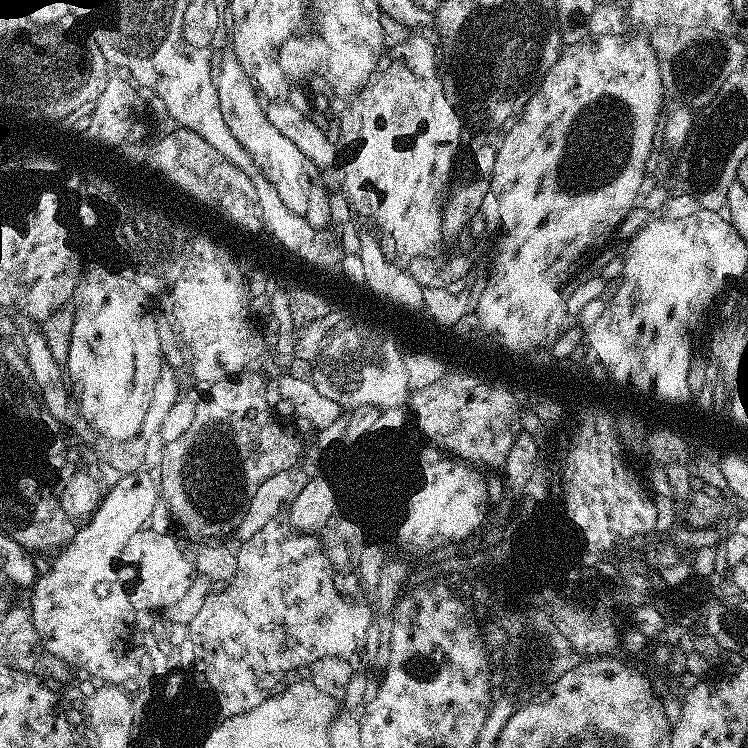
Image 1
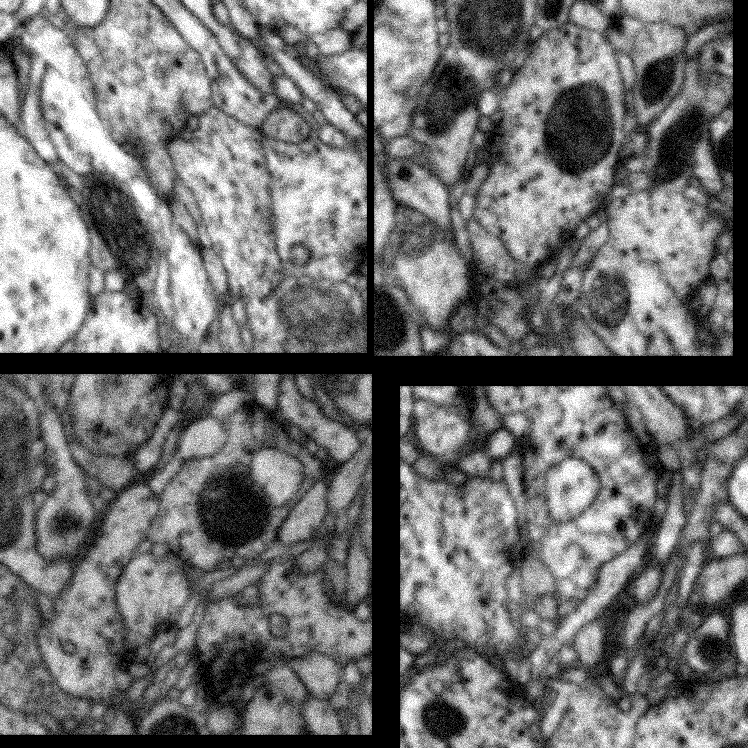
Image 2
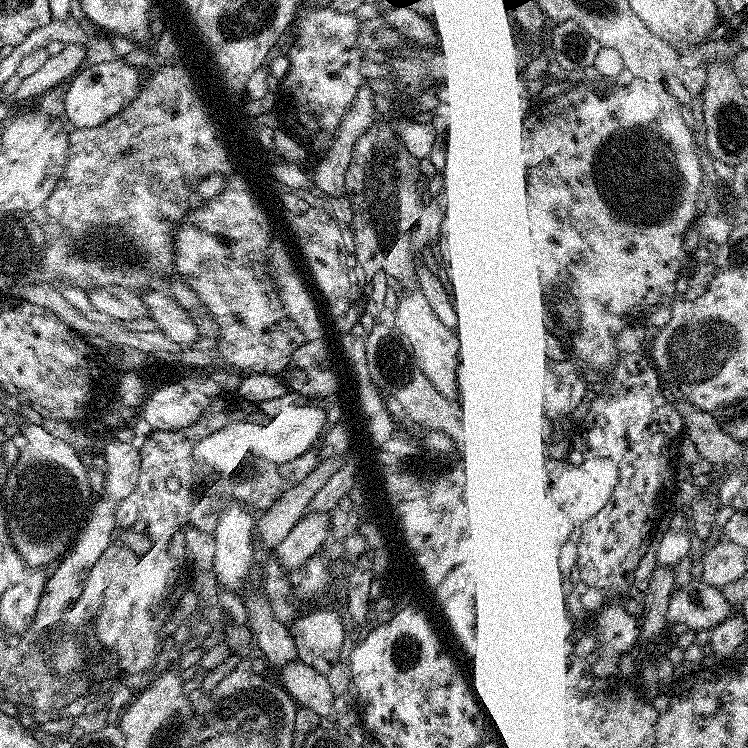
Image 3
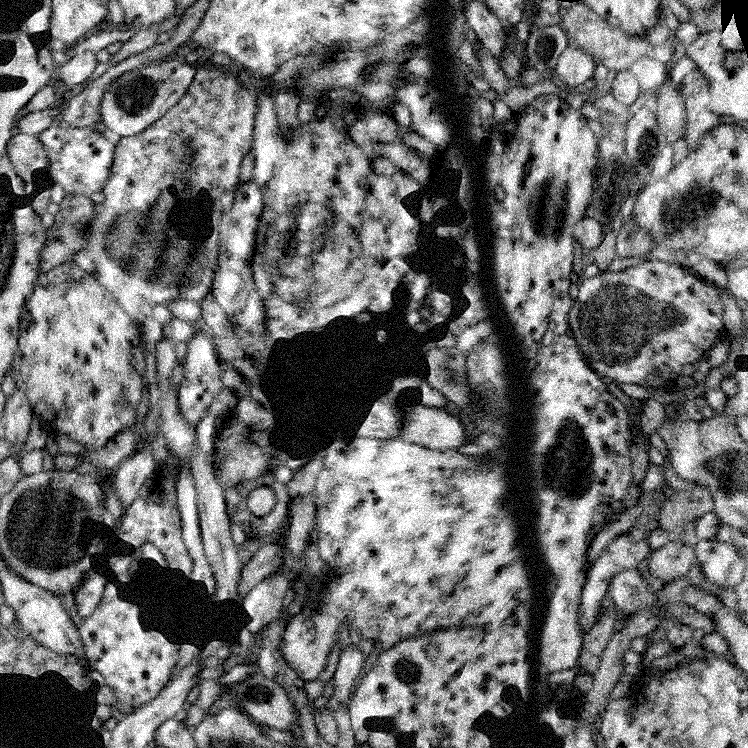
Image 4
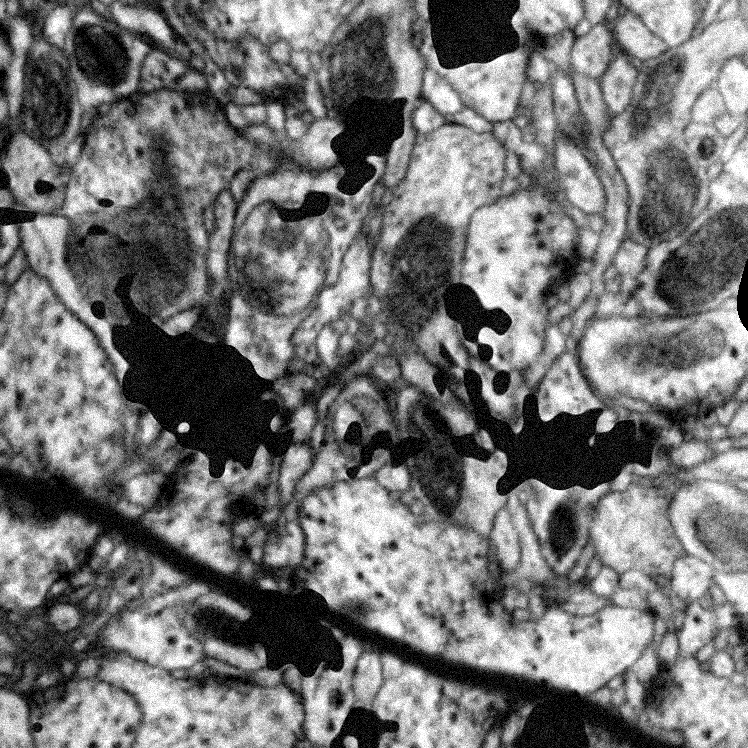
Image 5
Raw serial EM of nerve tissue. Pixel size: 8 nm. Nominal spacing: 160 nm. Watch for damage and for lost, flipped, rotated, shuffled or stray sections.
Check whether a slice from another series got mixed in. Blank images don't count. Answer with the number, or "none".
none

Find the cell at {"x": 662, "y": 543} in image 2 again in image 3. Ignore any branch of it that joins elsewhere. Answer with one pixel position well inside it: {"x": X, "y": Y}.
{"x": 675, "y": 546}

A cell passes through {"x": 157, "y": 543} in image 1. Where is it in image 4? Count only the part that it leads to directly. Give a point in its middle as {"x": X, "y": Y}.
{"x": 133, "y": 639}

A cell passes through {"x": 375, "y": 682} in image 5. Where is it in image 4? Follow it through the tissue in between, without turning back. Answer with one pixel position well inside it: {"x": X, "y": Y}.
{"x": 351, "y": 660}

